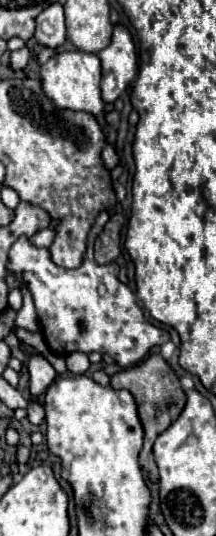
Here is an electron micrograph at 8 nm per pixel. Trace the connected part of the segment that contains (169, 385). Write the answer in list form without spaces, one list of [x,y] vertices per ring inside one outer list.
[[[154,353],[148,359],[144,359],[140,365],[118,371],[116,375],[112,375],[110,385],[114,389],[128,389],[138,405],[138,413],[140,413],[140,421],[144,425],[144,447],[140,451],[140,465],[144,471],[148,471],[150,481],[158,481],[158,467],[154,461],[154,453],[152,453],[152,445],[156,441],[156,437],[166,431],[180,415],[180,411],[186,405],[186,395],[184,389],[176,377],[176,373],[170,369],[170,365],[162,359],[162,355]]]

